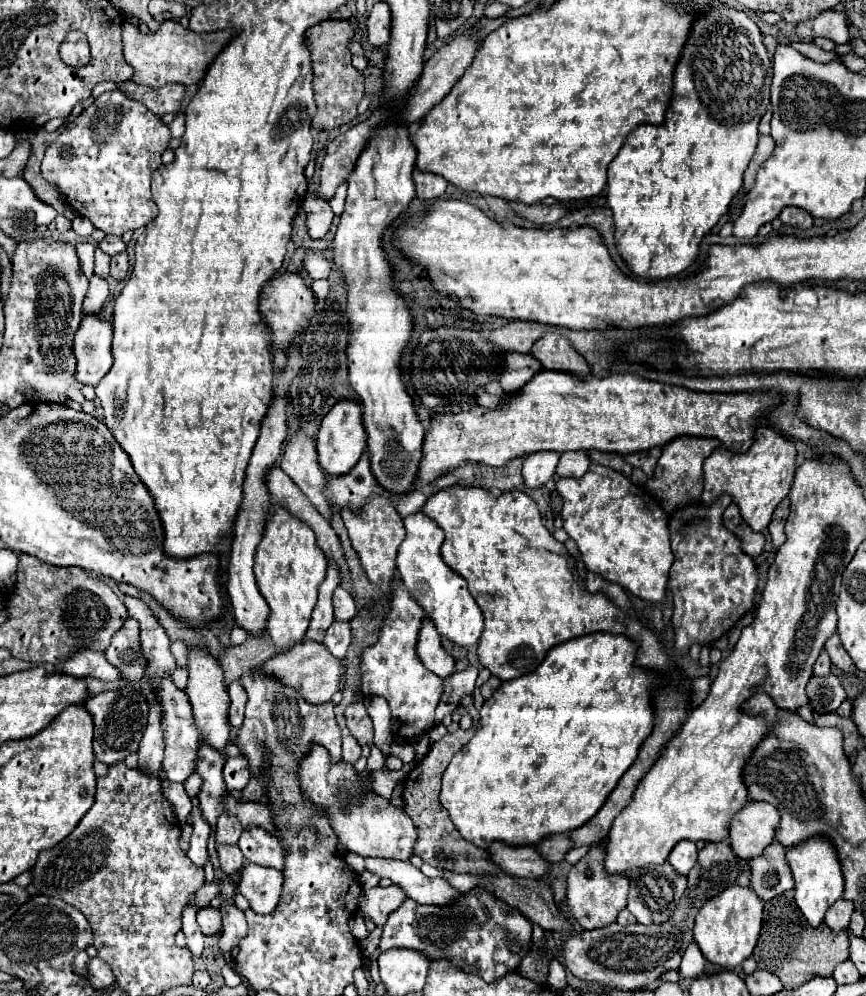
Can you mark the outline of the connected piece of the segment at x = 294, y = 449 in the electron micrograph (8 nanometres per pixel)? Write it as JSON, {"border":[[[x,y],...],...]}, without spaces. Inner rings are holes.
{"border":[[[298,430],[292,434],[292,438],[286,442],[282,458],[280,458],[280,468],[300,486],[300,490],[308,496],[308,500],[330,520],[332,508],[322,496],[324,488],[324,472],[318,464],[318,452],[316,452],[316,442],[306,436],[304,430]]]}

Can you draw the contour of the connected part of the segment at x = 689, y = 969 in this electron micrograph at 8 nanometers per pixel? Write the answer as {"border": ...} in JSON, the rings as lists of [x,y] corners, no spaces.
{"border":[[[690,942],[682,954],[680,962],[680,976],[686,980],[696,980],[706,974],[706,958],[700,952],[696,942]]]}

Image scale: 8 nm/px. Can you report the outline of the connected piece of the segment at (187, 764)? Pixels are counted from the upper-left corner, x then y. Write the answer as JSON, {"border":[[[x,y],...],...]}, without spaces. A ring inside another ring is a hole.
{"border":[[[164,676],[158,690],[158,702],[162,708],[162,732],[164,732],[164,772],[170,782],[186,782],[186,778],[196,772],[196,756],[198,756],[198,730],[192,718],[192,708],[188,702],[188,696],[184,690],[176,688],[172,682],[172,676]]]}

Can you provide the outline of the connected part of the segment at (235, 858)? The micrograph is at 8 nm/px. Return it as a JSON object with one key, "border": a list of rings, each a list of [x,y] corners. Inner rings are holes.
{"border":[[[236,844],[234,846],[216,846],[216,854],[220,860],[220,868],[226,874],[234,874],[236,870],[240,870],[246,864],[246,858],[242,856],[242,852]]]}

